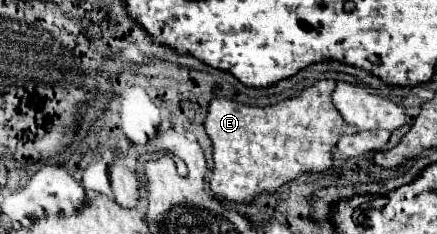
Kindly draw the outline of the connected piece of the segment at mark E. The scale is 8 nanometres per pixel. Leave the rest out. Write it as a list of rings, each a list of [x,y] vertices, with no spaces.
[[[318,80],[304,88],[298,96],[272,106],[250,106],[232,98],[212,98],[206,114],[206,134],[212,140],[214,170],[210,170],[210,190],[232,202],[250,202],[260,192],[274,192],[282,184],[298,178],[302,172],[324,172],[332,164],[332,146],[338,142],[338,134],[356,132],[356,126],[346,124],[338,108],[332,104],[334,80]]]

